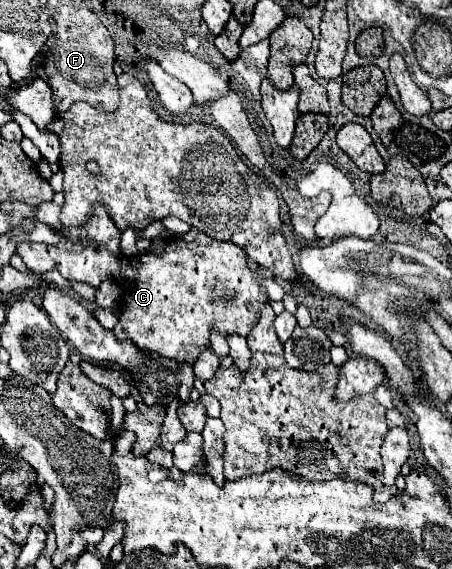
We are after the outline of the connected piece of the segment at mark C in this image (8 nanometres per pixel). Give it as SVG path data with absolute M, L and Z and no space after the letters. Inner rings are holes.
M95 205L85 225L73 229L63 227L61 233L67 237L89 237L97 249L67 253L49 247L59 273L69 281L81 281L93 287L105 277L117 279L123 289L123 313L113 333L121 341L133 341L141 351L193 365L203 347L209 345L209 333L213 329L223 335L237 333L247 337L257 325L257 317L267 301L267 293L257 283L257 275L241 249L231 241L211 239L193 227L185 235L167 239L163 255L145 253L131 259L121 255L119 229L101 205Z

